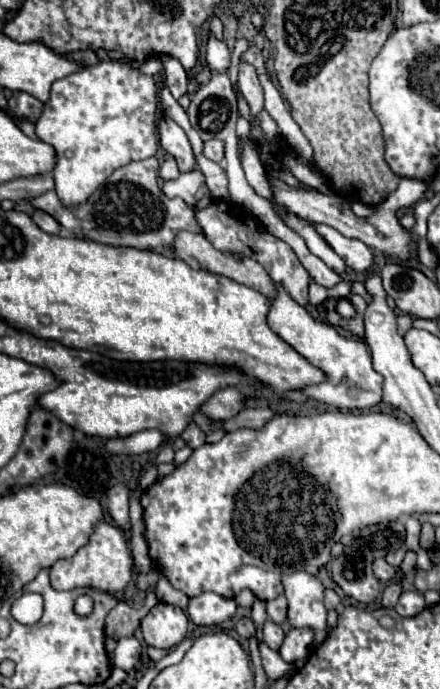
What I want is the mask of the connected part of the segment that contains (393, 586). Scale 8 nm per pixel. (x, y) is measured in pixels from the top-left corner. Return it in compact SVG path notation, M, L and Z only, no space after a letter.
M398 581L388 583L386 589L384 589L384 595L382 595L382 607L394 607L400 593L402 593L402 585Z

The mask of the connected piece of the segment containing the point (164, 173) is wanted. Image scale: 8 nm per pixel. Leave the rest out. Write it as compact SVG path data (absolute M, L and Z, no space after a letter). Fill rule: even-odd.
M166 157L166 161L162 163L162 167L160 167L160 177L164 179L164 181L168 181L168 179L178 179L178 175L180 175L180 171L178 171L178 165L176 165L176 161L174 161L174 157Z

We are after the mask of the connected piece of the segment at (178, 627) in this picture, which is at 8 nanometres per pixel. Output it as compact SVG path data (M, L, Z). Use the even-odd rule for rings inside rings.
M158 601L142 619L140 627L146 645L158 649L172 649L184 639L188 629L188 617L180 607Z

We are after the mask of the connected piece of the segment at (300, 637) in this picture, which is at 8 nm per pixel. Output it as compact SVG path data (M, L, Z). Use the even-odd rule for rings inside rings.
M306 627L304 629L292 629L280 647L282 659L286 659L288 663L294 663L298 659L306 659L310 645L312 645L312 639L314 639L312 629L306 629Z

